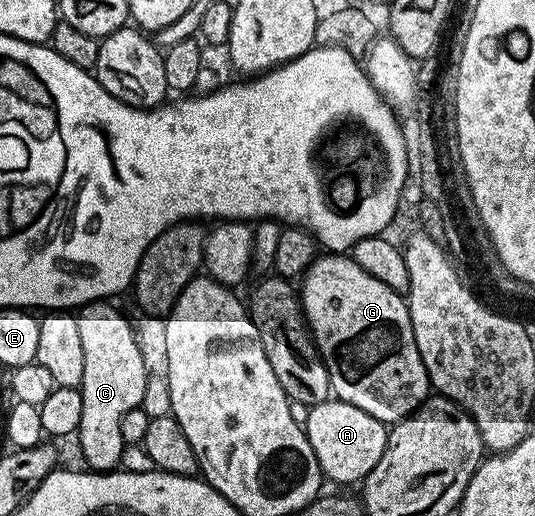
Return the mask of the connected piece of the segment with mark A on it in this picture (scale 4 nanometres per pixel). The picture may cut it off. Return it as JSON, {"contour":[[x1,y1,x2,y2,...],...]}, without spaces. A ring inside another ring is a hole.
{"contour":[[330,398,321,404,307,409,308,421,303,421,304,433,318,458,318,466,325,477,337,480,340,484,352,484,363,481,365,476,378,466,378,458,388,445,388,428,378,418,358,410,345,400]]}

